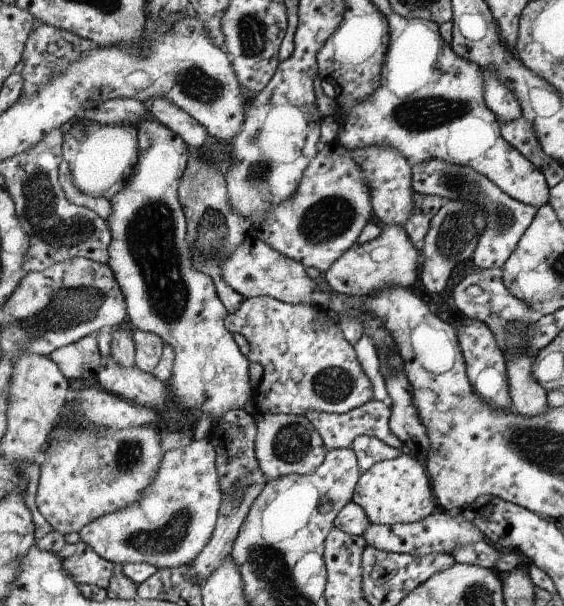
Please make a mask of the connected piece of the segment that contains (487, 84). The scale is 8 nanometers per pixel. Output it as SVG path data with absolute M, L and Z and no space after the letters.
M488 70L483 71L485 103L501 122L507 124L522 115L520 103L515 93L506 84L502 84Z

